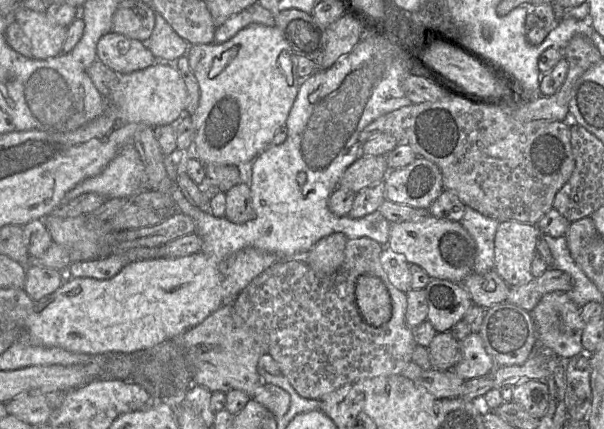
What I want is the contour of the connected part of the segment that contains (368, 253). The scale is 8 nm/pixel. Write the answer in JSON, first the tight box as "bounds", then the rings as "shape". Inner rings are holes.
{"bounds":[233,238,417,399],"shape":[[[371,238],[348,239],[342,265],[329,276],[319,276],[304,259],[279,259],[255,277],[233,301],[235,313],[247,325],[268,334],[268,354],[277,362],[281,374],[300,396],[306,399],[321,399],[325,394],[359,380],[401,374],[412,361],[417,344],[413,329],[405,320],[407,296],[389,281],[380,262],[382,248],[381,244]],[[365,274],[380,278],[391,297],[392,316],[380,327],[365,323],[356,304],[356,282]]]}

